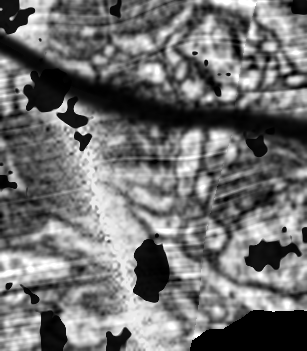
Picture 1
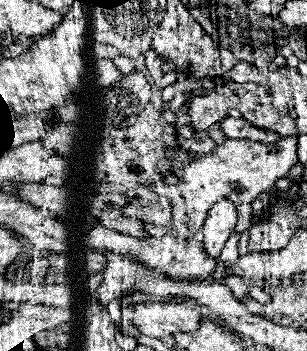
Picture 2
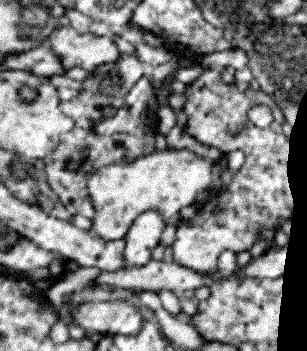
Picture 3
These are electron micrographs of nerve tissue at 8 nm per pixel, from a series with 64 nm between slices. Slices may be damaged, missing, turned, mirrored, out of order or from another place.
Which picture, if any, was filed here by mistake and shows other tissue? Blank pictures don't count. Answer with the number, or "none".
none

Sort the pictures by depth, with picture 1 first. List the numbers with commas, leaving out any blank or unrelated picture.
1, 2, 3

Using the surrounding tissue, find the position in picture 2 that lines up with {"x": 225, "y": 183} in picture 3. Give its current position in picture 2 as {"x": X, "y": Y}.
{"x": 291, "y": 173}

